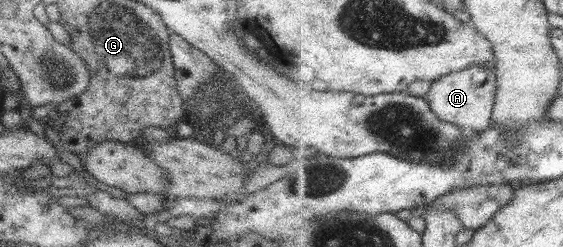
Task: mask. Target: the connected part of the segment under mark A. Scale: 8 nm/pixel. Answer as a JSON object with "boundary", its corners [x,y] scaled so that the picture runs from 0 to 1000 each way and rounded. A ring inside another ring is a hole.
{"boundary":[[[840,267],[817,291],[799,291],[766,340],[755,385],[778,482],[815,506],[828,538],[870,522],[883,397],[883,291],[860,267]]]}

